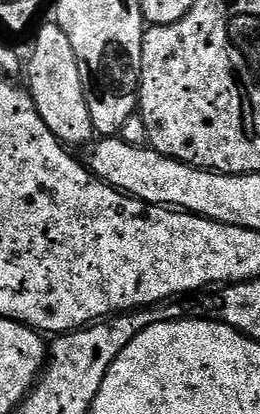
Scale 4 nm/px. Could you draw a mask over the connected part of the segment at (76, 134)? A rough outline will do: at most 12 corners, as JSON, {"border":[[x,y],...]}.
{"border":[[49,21],[26,75],[44,125],[70,149],[95,142],[75,50]]}

